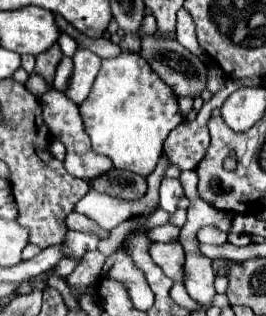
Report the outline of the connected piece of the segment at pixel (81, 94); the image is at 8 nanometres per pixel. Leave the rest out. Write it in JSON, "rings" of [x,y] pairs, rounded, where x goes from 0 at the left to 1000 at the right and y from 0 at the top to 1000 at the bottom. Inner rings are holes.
{"rings":[[[289,152],[274,196],[282,196],[282,215],[274,215],[274,241],[259,259],[252,310],[267,310],[282,329],[305,329],[350,272],[350,253],[380,209],[380,184],[365,171],[350,171],[342,158]]]}

